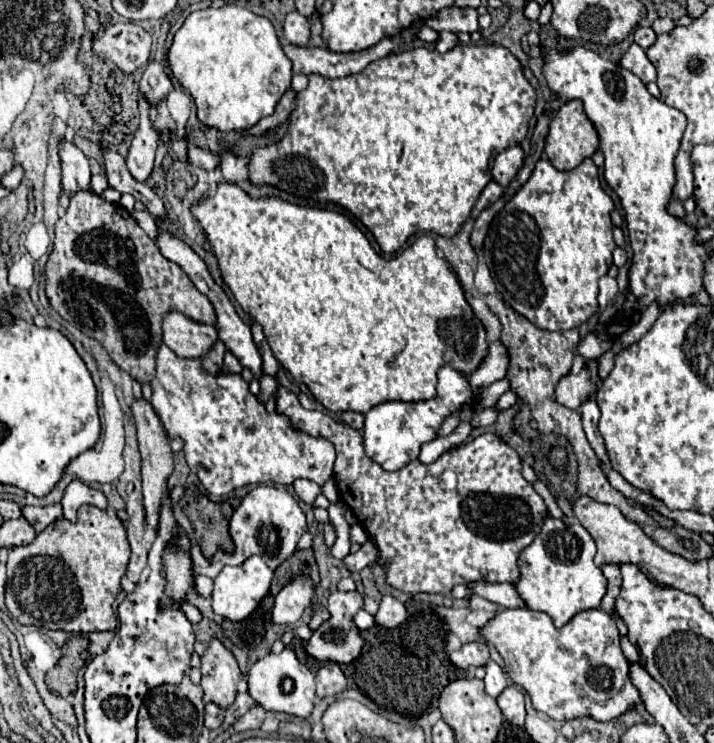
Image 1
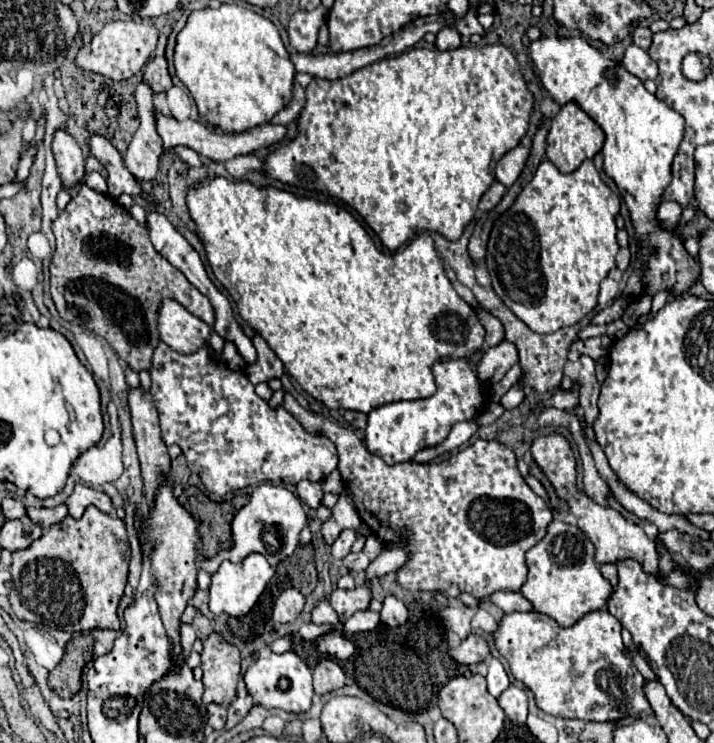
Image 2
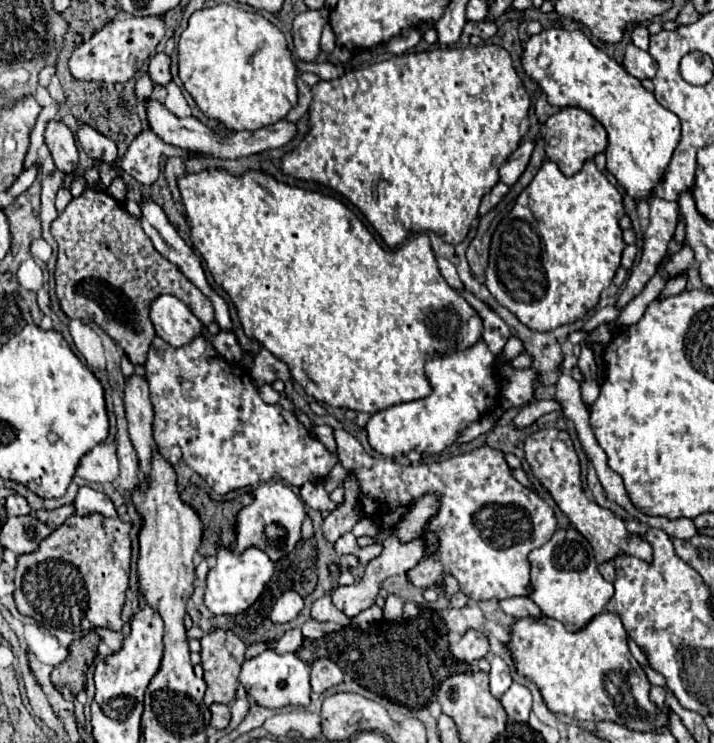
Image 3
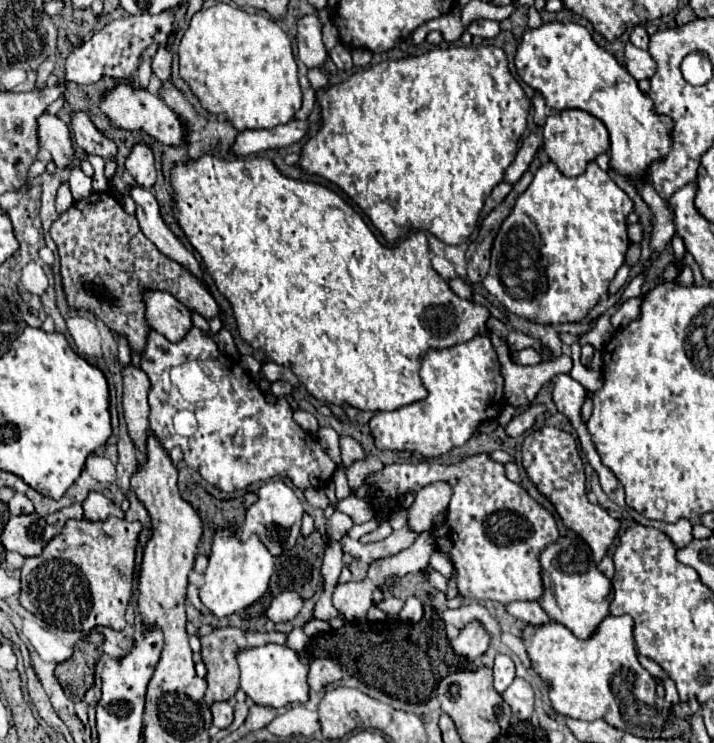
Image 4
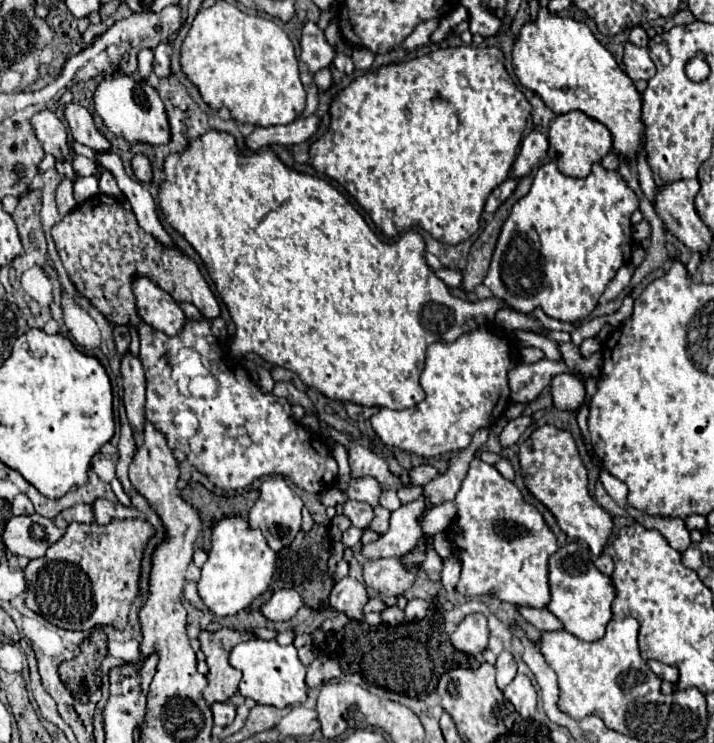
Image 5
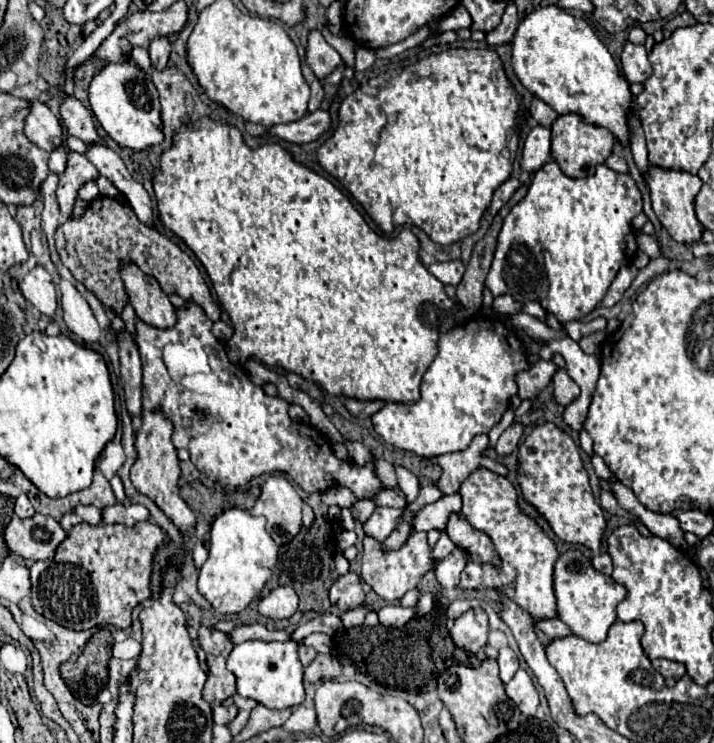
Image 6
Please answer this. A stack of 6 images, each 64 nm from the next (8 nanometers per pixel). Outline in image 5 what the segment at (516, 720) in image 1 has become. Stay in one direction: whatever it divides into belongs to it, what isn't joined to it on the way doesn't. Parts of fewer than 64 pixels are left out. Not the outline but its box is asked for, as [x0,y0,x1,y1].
[504,674,536,718]

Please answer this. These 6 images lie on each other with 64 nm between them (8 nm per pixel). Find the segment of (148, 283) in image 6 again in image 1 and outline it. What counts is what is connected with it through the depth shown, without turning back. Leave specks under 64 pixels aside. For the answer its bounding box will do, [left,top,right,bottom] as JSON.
[162,312,218,358]

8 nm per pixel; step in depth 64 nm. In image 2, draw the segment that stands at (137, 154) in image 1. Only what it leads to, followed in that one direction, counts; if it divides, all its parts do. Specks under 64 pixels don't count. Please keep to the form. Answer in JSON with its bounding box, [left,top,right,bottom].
[124,84,167,182]

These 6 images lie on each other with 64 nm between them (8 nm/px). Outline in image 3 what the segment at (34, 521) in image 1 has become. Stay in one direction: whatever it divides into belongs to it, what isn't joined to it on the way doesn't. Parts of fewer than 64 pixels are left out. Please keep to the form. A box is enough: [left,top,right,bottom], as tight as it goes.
[36,504,74,530]

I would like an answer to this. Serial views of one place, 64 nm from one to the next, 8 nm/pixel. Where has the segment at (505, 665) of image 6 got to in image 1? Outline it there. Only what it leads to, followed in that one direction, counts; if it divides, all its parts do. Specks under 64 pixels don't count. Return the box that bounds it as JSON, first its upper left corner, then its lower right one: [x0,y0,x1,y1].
[484,660,506,698]

